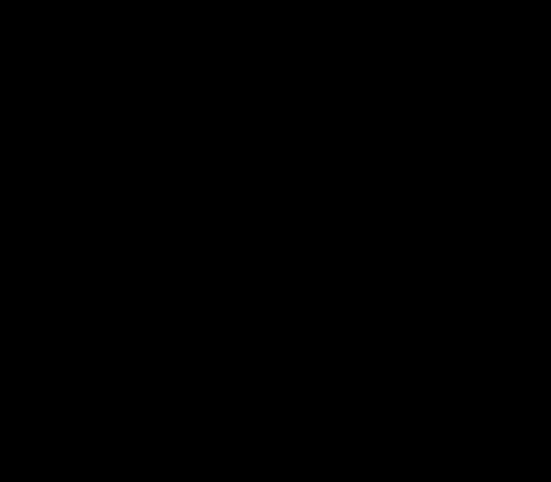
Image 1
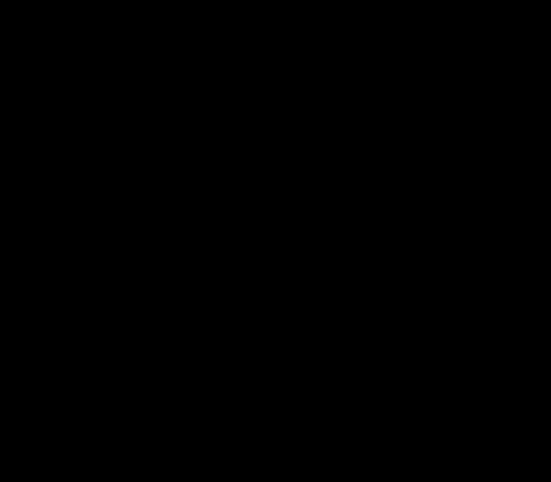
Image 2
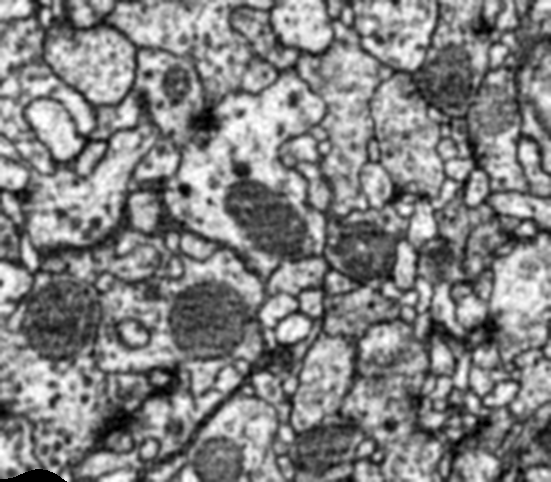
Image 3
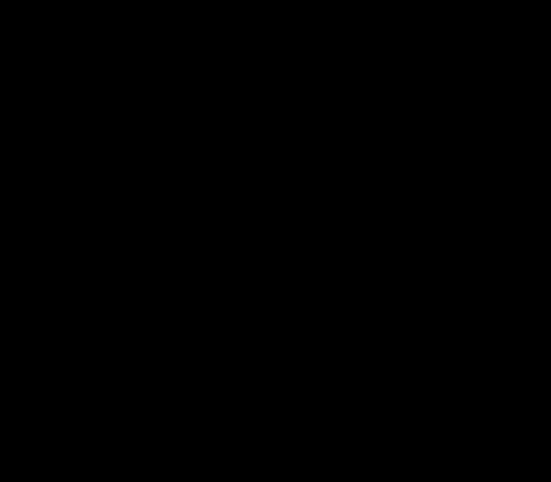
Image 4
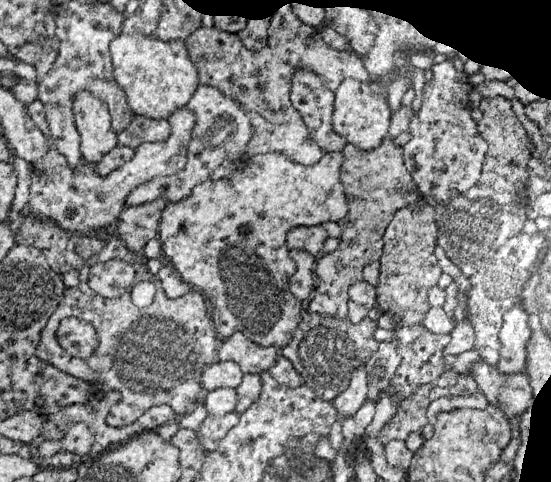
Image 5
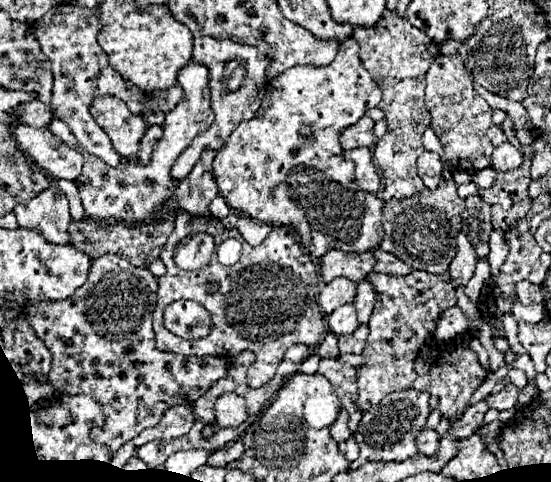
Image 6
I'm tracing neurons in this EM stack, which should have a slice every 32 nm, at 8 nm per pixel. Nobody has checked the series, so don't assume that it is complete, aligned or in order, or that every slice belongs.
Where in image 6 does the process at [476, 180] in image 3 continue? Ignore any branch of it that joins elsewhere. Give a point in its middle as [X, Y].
[545, 160]

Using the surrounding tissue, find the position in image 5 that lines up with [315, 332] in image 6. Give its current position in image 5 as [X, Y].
[188, 403]

